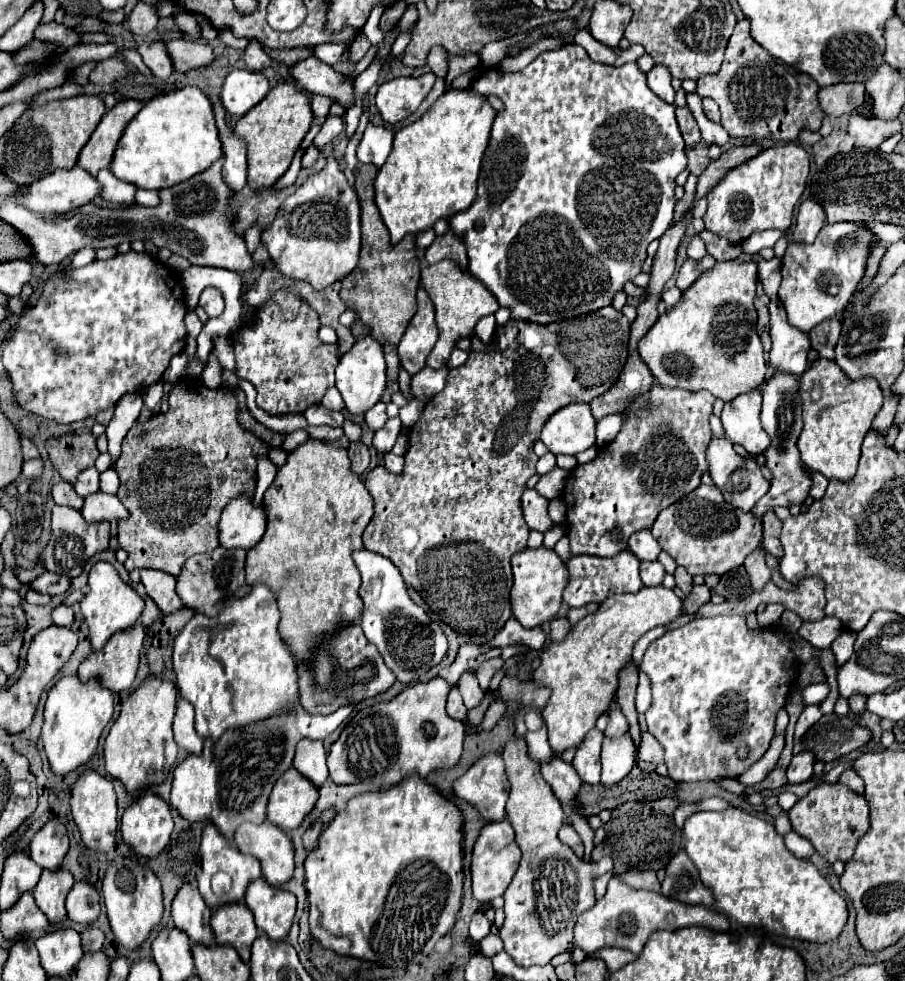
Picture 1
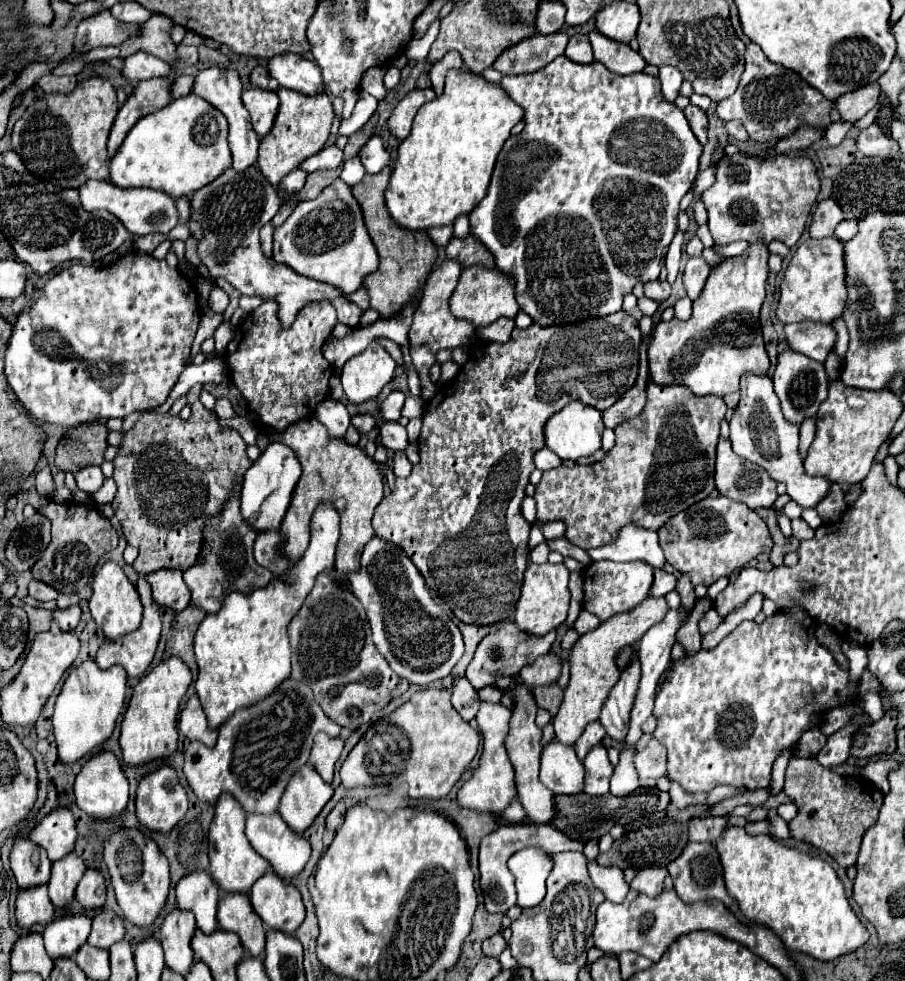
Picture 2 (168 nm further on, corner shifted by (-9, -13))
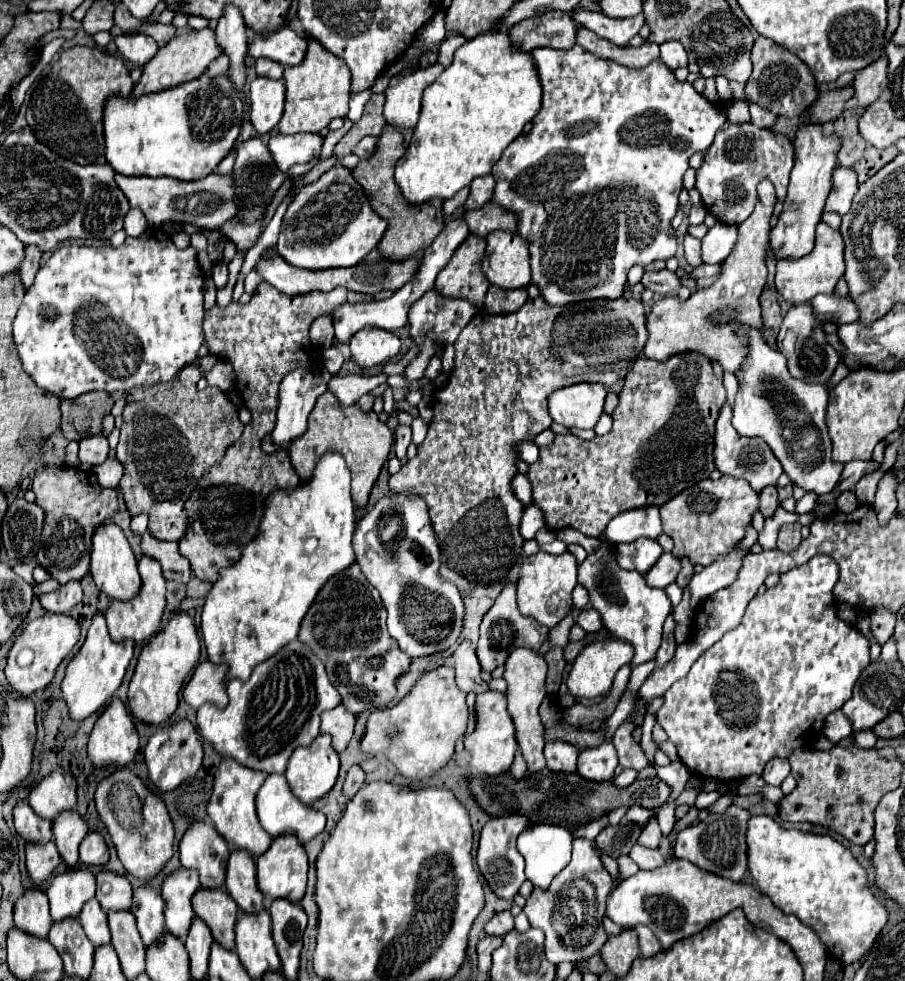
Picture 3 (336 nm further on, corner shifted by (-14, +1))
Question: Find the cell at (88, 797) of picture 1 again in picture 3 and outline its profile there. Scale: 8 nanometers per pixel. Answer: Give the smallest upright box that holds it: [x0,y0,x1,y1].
[88,697,138,767]

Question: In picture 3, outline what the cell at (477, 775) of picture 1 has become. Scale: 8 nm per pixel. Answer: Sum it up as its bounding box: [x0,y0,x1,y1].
[464,691,518,775]

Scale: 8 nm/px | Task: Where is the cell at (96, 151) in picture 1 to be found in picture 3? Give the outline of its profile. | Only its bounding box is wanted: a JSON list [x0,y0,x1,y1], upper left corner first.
[132,27,222,95]

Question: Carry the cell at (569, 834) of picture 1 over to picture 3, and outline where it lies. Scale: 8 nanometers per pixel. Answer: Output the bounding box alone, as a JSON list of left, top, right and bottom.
[476,815,528,899]

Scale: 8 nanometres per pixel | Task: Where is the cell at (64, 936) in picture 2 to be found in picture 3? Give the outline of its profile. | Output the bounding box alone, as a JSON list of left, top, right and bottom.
[46,869,96,921]

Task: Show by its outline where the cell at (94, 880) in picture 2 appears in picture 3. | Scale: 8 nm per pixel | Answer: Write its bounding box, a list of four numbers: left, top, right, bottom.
[80,831,108,867]

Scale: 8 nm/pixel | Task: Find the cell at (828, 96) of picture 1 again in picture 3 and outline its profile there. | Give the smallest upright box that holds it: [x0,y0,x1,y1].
[854,55,888,107]

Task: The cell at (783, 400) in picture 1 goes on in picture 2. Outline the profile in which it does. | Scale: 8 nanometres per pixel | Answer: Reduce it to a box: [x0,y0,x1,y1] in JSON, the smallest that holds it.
[773,349,829,425]

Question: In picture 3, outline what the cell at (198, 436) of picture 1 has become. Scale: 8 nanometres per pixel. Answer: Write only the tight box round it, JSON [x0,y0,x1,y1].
[116,367,244,541]

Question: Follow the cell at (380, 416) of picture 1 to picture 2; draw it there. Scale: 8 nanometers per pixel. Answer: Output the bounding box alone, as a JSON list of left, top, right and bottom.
[381,391,405,421]

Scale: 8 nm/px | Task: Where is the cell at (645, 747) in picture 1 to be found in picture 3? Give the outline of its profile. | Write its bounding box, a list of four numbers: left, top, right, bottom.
[614,721,648,771]

